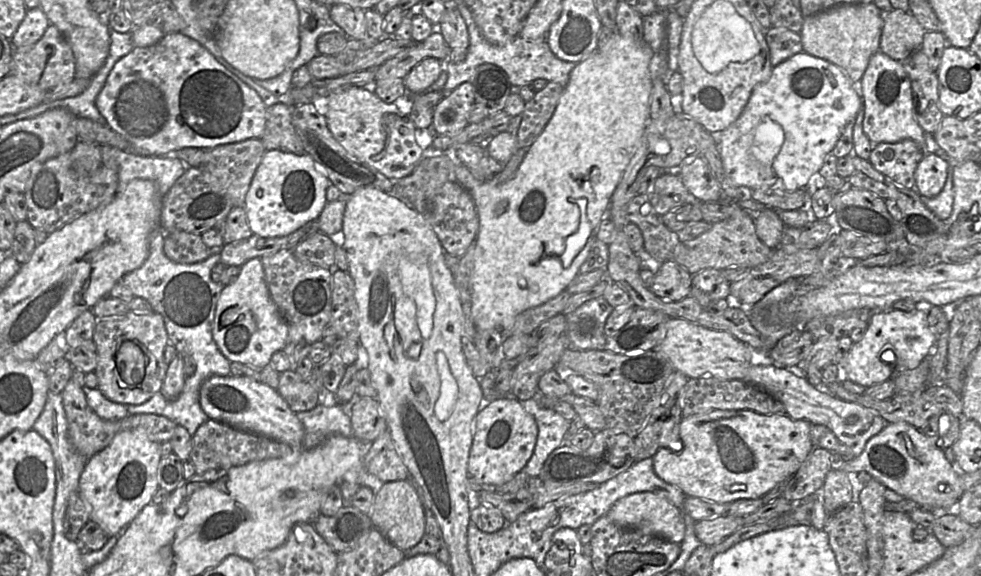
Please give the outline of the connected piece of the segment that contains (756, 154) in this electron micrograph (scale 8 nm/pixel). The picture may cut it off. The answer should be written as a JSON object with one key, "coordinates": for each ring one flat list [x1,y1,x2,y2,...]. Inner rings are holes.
{"coordinates":[[803,51,791,56,779,65,772,67,770,78,753,89,745,108,736,121,718,134,718,136,715,136,727,178,734,185,747,188,748,190,778,188,782,191,794,192,799,189,809,189,814,179,818,176,818,172,823,166,826,156,832,152,846,125,856,118,862,105,863,101,858,91,858,85,853,84,838,66]]}

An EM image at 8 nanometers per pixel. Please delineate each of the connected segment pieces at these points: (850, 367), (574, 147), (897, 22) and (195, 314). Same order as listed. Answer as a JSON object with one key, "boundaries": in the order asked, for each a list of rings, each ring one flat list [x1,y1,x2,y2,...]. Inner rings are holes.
{"boundaries":[[[874,311,865,335,860,341,853,343,849,353,838,366,841,366,849,380,868,388,890,379,893,371,897,375,901,371,916,368,927,357,936,339,930,331,926,311],[887,350,894,352,897,359,895,366,881,360,881,353]],[[615,32,602,48,597,48,591,55,577,63,570,73,569,82,564,88,552,118,534,144,528,148,524,160,511,180,503,184,492,183,488,180,479,181,463,164,456,165,455,174,457,183,471,195,479,219,472,273,471,298,472,318,477,330,493,328,510,329,518,314,528,308,539,306,557,296,560,292,566,290,570,282,579,274,579,268,587,258,591,245,596,240,596,234,603,218,603,213,609,209,611,196,639,147,647,123,651,120,649,101,652,83,649,65,653,54,652,49,645,42,634,41],[499,202,507,203,507,208,501,215,495,213,495,207]],[[903,10,884,13,880,51,896,61,903,61,922,45,926,30,917,19]],[[161,228,151,233,147,259,140,267,125,274,121,283,135,296,146,299,154,312,163,317,169,342,179,354,190,356,195,362,196,369,193,375,185,379,183,390,175,401,166,400,158,391,146,402,126,407,129,414,147,413,165,416,178,426,183,426,193,436,197,428,209,418,200,406,200,386,211,376,231,375,230,361,221,353,212,338,216,305,224,285,214,282,210,274,216,263,222,263,221,249,215,250,204,261,180,264,165,255,164,238,165,232]]]}

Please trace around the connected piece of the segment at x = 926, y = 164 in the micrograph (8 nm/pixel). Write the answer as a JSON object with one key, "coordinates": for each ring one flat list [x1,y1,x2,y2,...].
{"coordinates":[[933,153,925,155,916,168,912,190,928,198,937,196,945,186,948,168,948,162,939,156]]}

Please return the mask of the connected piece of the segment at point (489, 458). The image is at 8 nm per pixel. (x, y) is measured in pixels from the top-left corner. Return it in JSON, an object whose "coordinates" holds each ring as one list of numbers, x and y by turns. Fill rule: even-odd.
{"coordinates":[[514,397,492,401,474,418,473,443,468,460,468,474,476,482,501,486,523,471,534,453,538,426,532,414]]}

